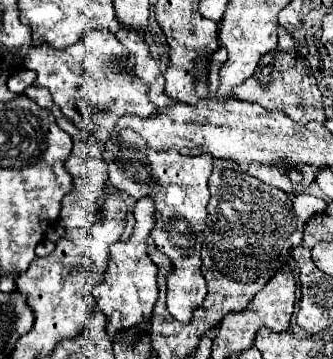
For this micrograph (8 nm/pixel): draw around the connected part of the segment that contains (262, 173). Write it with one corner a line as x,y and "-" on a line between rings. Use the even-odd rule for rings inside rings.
249,165
249,175
283,189
287,195
291,195
295,191
295,185
289,181
287,173
281,167
267,167
267,165

